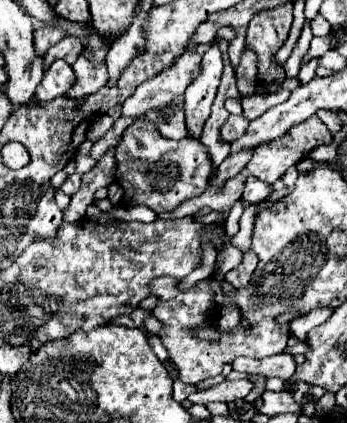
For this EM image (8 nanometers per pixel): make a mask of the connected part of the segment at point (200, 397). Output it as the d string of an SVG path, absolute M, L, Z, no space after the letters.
M248 378L244 380L224 380L222 384L208 388L208 390L198 390L188 396L192 404L208 404L208 402L236 402L246 398L246 394L252 390L252 382Z

